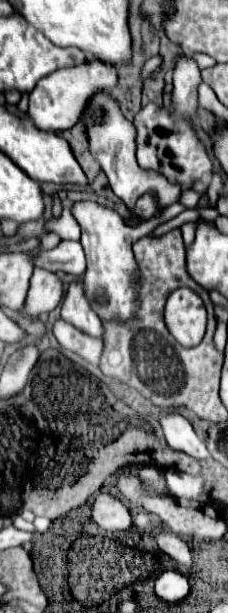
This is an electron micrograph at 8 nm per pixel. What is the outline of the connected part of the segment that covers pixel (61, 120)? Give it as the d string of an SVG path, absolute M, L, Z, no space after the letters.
M89 57L89 61L85 65L57 69L49 77L43 77L37 83L37 87L29 93L27 117L41 131L53 131L53 133L57 133L57 131L71 129L79 121L81 111L85 109L89 97L95 91L111 89L115 83L117 83L117 67L107 65L103 61L97 61L97 59L91 59L91 57Z

